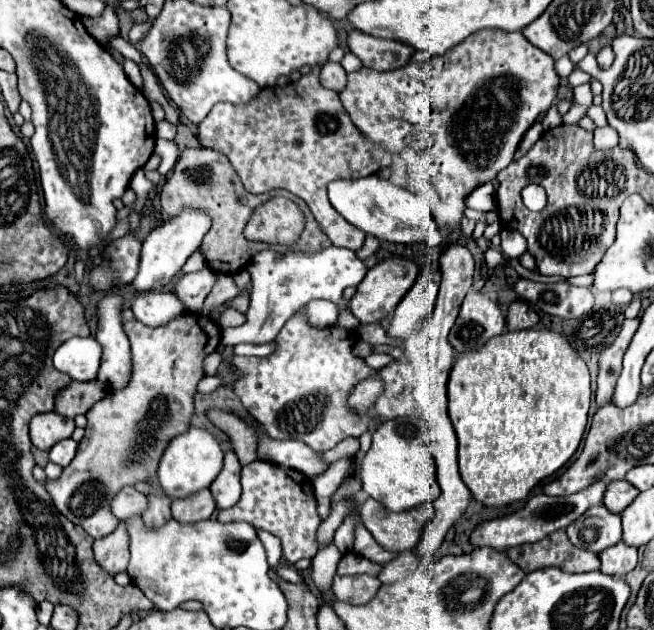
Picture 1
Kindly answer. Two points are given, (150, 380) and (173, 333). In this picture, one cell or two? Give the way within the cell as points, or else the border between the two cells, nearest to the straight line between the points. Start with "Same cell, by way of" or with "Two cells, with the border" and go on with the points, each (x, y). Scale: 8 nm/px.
Same cell, by way of (160, 357)

